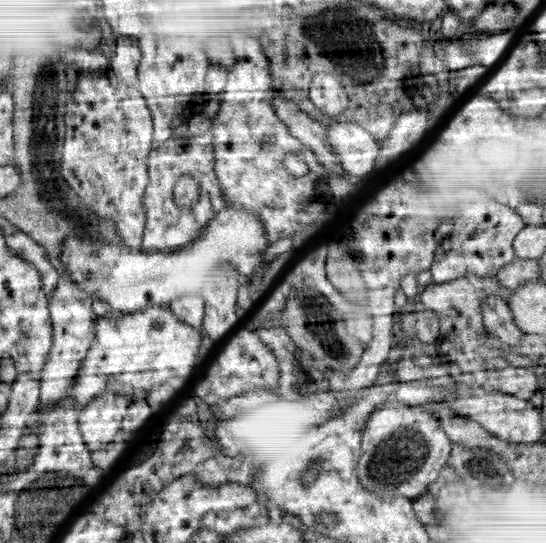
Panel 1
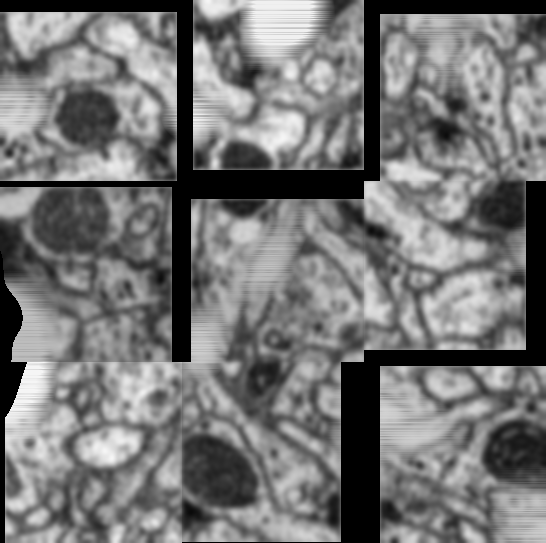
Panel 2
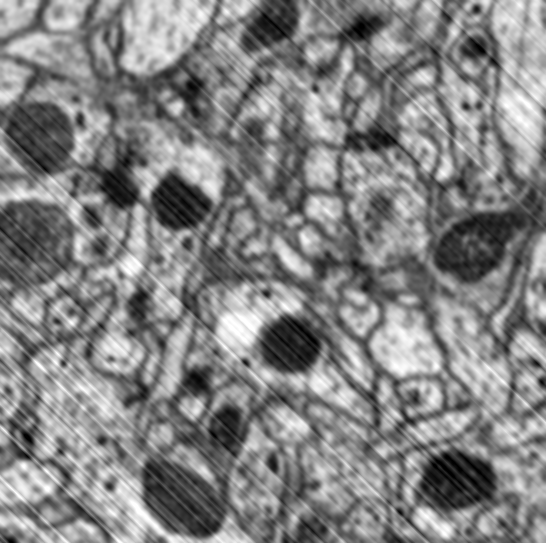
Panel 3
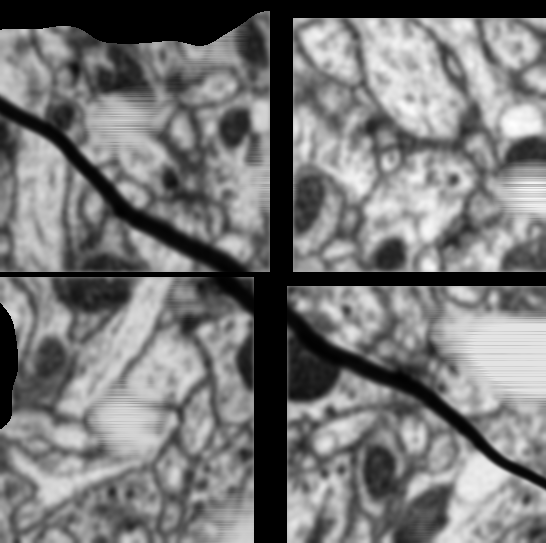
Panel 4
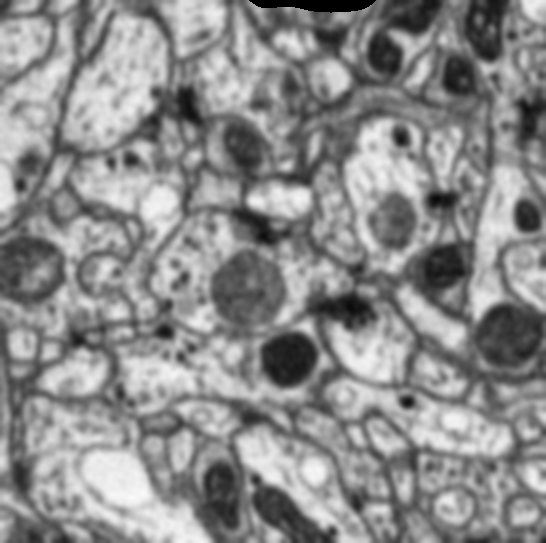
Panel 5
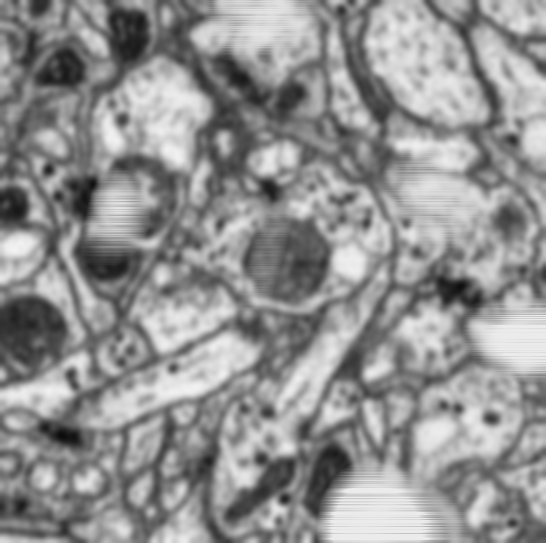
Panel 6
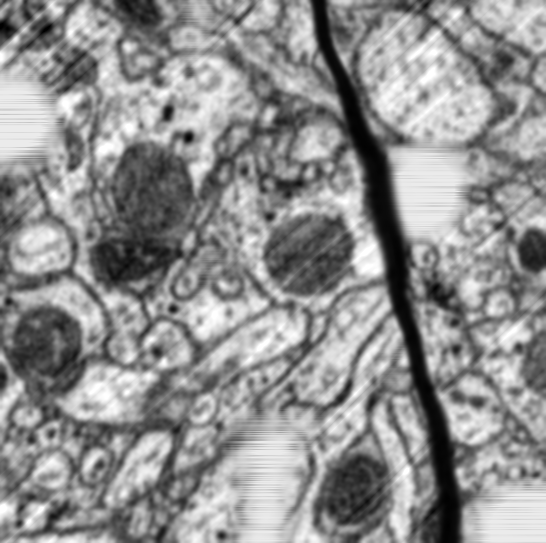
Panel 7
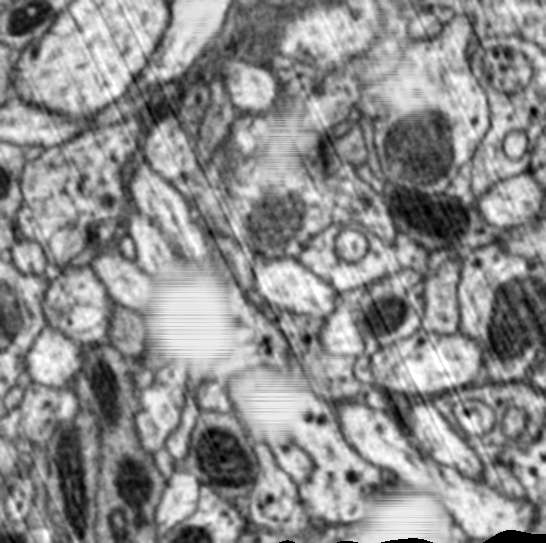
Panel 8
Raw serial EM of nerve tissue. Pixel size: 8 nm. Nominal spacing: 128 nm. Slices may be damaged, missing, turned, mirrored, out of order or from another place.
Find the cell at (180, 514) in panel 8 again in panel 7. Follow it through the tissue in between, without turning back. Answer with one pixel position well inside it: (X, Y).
(402, 476)

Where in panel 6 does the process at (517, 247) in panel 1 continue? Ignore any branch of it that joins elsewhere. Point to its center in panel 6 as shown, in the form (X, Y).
(517, 299)

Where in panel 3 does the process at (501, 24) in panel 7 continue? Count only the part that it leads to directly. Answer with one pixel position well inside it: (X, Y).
(68, 10)

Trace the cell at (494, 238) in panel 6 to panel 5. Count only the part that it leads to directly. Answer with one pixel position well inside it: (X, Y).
(34, 273)

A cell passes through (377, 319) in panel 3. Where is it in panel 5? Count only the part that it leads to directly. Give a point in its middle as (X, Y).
(288, 366)

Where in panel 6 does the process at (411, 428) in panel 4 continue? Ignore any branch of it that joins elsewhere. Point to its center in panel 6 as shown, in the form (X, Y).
(370, 412)

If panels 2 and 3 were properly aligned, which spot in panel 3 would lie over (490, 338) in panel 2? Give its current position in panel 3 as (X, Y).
(458, 381)

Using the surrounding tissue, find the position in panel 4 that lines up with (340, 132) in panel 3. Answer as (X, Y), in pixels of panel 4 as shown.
(197, 190)

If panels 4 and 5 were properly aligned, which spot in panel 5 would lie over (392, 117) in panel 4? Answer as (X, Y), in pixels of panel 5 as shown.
(158, 92)

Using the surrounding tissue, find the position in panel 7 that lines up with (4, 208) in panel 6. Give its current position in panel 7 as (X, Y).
(13, 206)

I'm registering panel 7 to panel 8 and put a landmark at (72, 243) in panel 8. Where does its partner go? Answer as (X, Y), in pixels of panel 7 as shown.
(458, 293)

